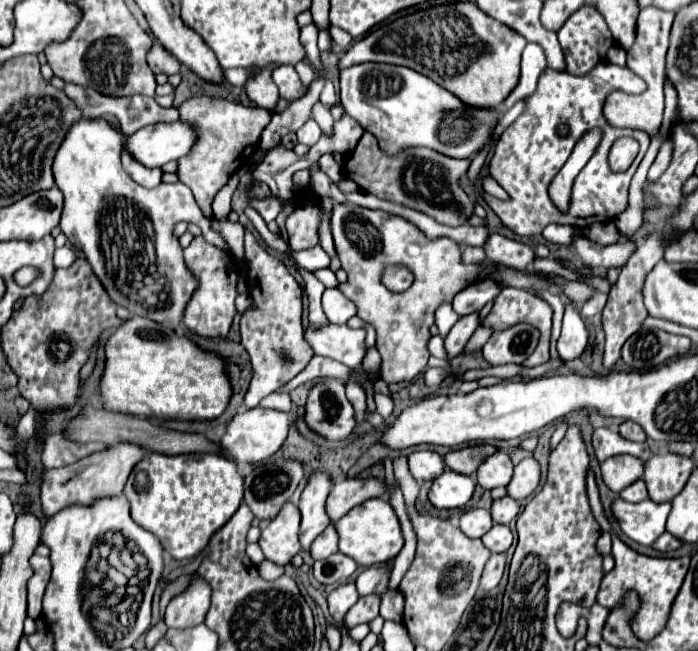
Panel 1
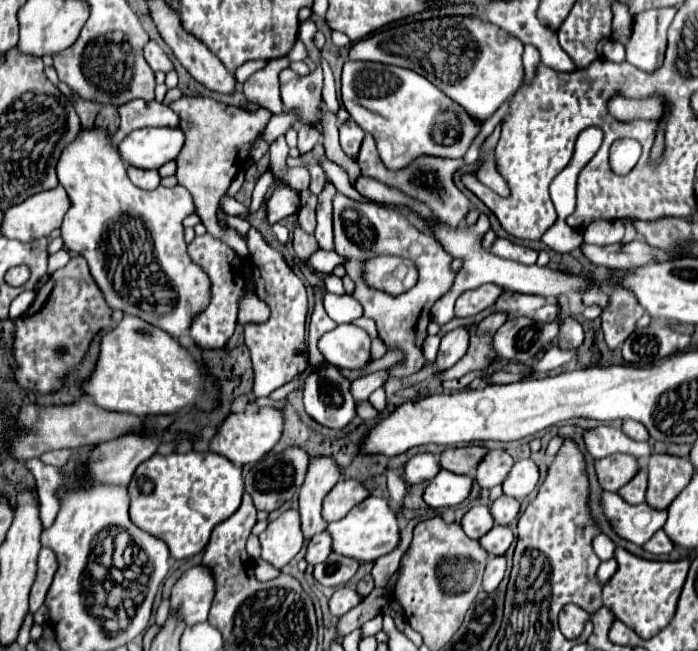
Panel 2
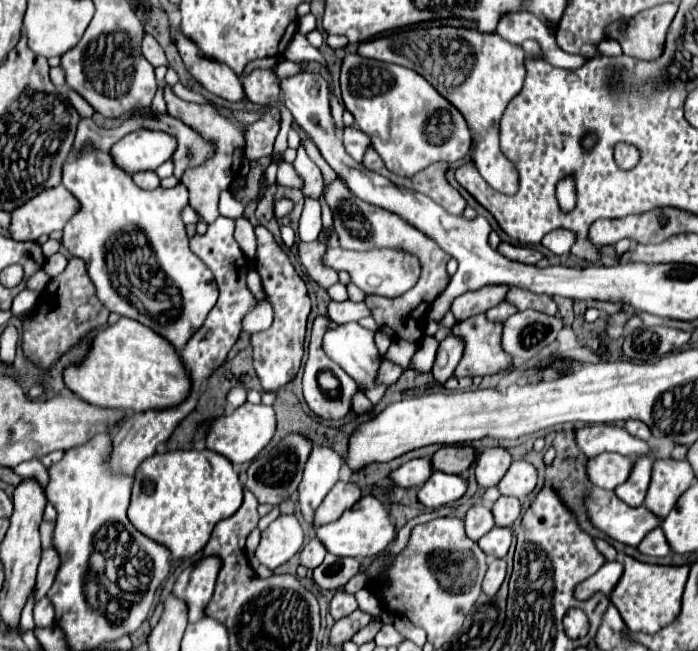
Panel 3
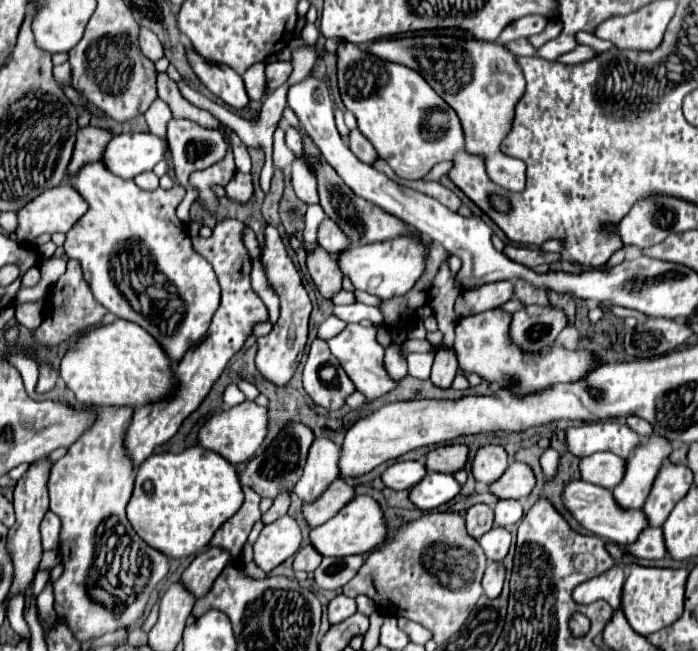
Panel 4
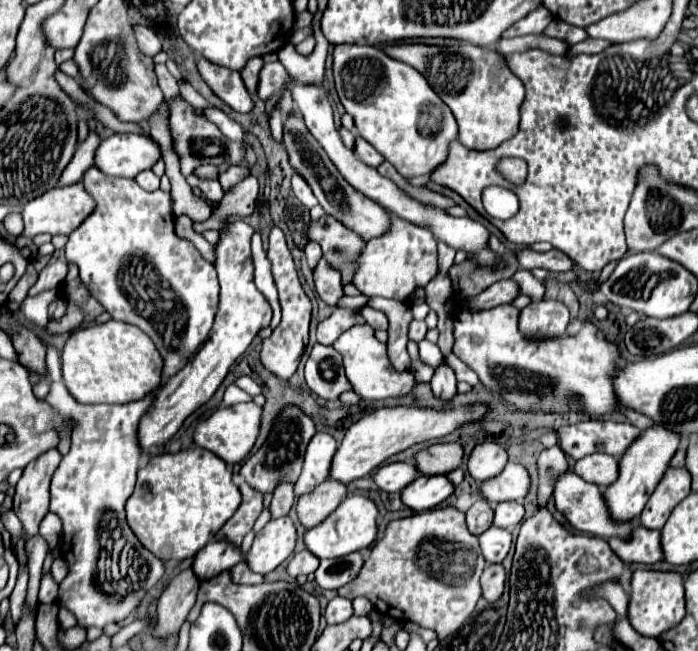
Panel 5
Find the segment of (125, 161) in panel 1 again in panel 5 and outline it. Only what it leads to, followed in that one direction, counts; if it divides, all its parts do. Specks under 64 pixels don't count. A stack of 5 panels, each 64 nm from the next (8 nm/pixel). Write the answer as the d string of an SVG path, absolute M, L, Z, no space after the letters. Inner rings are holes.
M144 170L136 176L136 182L144 188L144 190L158 190L160 186L160 178L152 172L152 170Z

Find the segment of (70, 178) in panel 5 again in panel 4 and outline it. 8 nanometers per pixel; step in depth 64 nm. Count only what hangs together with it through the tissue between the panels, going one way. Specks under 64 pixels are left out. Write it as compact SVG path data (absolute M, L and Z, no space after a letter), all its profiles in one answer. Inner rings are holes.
M94 126L80 128L78 134L76 134L76 146L74 146L70 166L68 166L68 174L76 172L86 162L98 160L104 154L108 142L114 136L116 136L114 132L110 132L110 130L94 130Z

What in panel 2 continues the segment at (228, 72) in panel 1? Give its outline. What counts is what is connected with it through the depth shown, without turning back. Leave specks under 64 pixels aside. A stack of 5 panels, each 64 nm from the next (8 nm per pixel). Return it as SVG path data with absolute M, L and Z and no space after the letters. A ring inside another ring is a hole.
M251 60L238 67L234 72L236 82L238 84L243 84L252 74L256 71L264 68L267 62L264 60Z

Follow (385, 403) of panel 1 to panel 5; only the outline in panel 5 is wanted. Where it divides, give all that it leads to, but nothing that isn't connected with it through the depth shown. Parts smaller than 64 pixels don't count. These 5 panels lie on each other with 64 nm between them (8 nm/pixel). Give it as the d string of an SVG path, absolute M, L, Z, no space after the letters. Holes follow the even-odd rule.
M356 324L348 328L334 344L334 350L342 354L342 362L346 368L346 376L352 382L352 388L356 394L360 394L364 400L382 400L392 396L404 396L414 386L414 376L410 372L396 372L390 366L386 344L378 342L374 336L374 330L368 324Z

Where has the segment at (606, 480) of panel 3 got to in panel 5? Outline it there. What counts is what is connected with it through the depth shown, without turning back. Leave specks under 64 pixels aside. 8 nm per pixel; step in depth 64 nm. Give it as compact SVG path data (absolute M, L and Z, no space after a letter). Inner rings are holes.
M588 454L576 462L574 468L584 480L594 482L598 486L610 486L618 480L620 468L618 468L618 458L608 456L608 454Z

